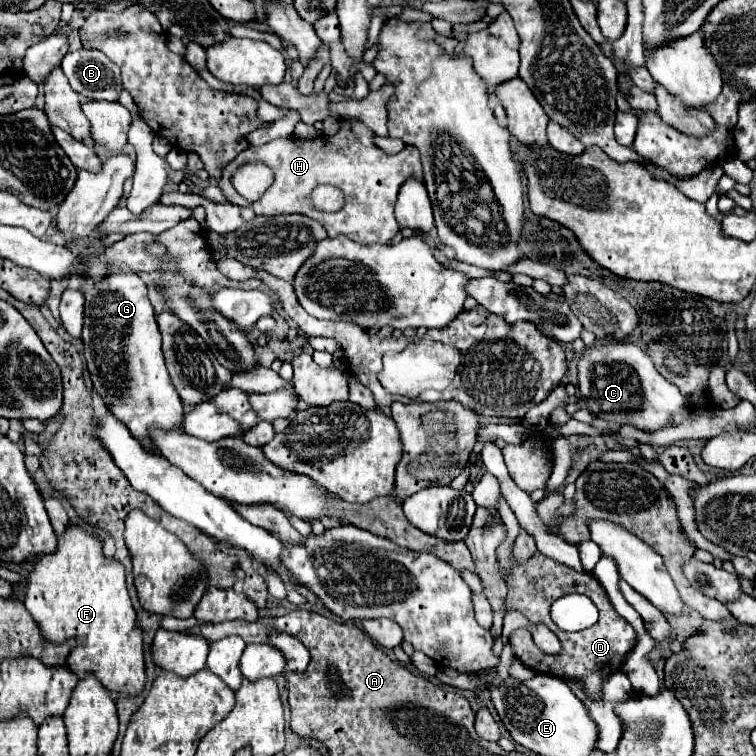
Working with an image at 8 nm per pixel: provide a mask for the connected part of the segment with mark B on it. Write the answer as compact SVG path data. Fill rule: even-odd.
M70 51L62 61L72 89L90 101L118 101L122 91L120 69L100 51Z

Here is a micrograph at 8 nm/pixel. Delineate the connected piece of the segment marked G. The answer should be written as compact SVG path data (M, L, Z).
M112 267L112 271L98 283L94 283L90 277L82 277L80 291L86 299L84 303L84 331L82 331L82 341L84 341L84 357L88 363L88 371L94 383L94 389L102 395L106 401L108 409L128 425L130 433L142 441L142 445L148 445L148 449L154 449L150 437L148 437L148 427L150 425L160 425L162 429L178 429L182 415L184 415L184 405L180 397L176 397L176 391L172 389L168 369L164 365L164 357L160 351L160 331L154 319L154 309L148 301L148 285L144 279L138 277L128 267Z

